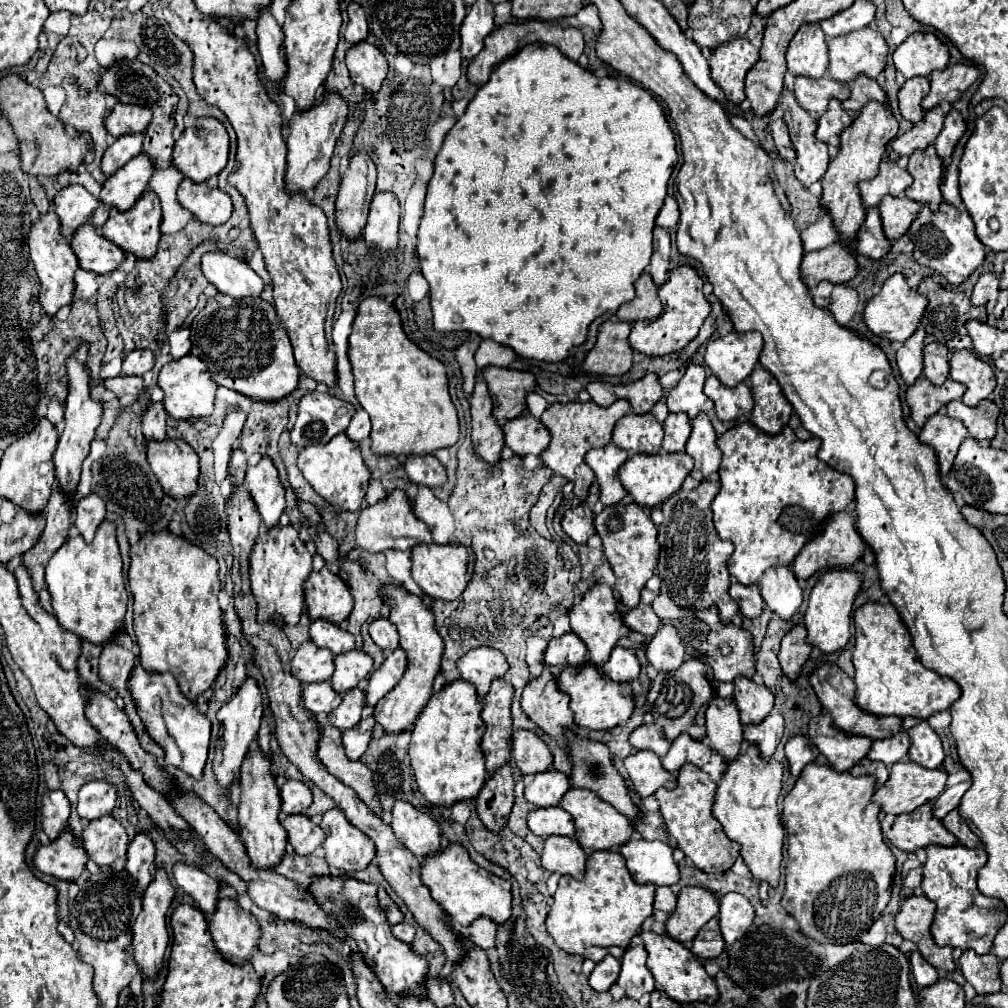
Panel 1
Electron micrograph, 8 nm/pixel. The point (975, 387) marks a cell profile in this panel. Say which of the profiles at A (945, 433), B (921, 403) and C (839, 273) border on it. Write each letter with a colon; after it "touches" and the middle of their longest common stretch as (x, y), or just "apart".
A: apart
B: touches (961, 383)
C: apart

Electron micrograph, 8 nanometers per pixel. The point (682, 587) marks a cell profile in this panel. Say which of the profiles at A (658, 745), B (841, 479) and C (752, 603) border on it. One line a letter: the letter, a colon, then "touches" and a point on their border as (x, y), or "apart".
A: apart
B: touches (719, 534)
C: touches (732, 597)

